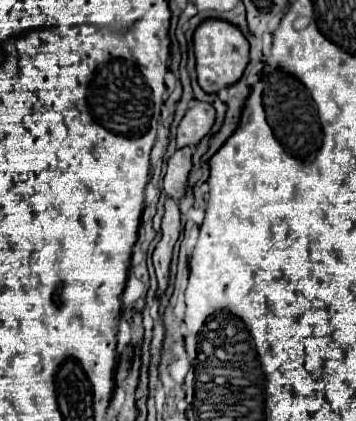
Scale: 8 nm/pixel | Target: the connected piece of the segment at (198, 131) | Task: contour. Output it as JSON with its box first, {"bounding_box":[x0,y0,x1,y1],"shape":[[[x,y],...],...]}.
{"bounding_box":[176,100,216,148],"shape":[[[196,100],[192,104],[192,108],[186,112],[186,116],[182,118],[180,126],[178,126],[178,136],[176,136],[178,148],[198,146],[200,140],[210,134],[212,126],[214,126],[214,120],[216,120],[214,108],[206,102]]]}

